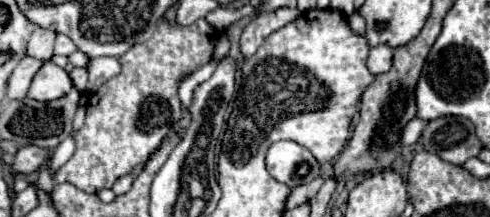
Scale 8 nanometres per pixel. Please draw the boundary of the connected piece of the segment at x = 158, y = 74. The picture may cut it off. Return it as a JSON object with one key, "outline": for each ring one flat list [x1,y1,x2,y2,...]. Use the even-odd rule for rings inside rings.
{"outline":[[205,19,189,27,161,23,147,41,123,53,119,57,121,73,105,81,89,99,85,125,75,135,77,149,53,175,55,183,73,183,85,193,97,193,101,189,111,189,117,179,145,165,173,121,183,113,177,97,179,79,211,61,217,39,217,29]]}

